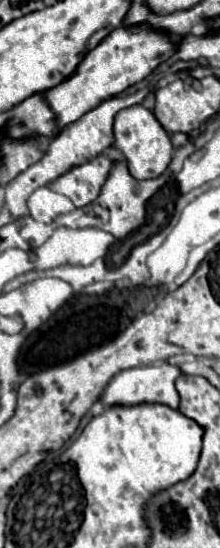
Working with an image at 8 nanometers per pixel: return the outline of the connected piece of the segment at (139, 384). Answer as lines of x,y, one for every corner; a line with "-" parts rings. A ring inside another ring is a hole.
164,361
160,367
132,367
126,371
120,371
104,389
102,403
106,405
136,405
136,403
164,403
172,409
178,409
180,397
176,391
176,379
182,375
178,365
172,365
170,361

